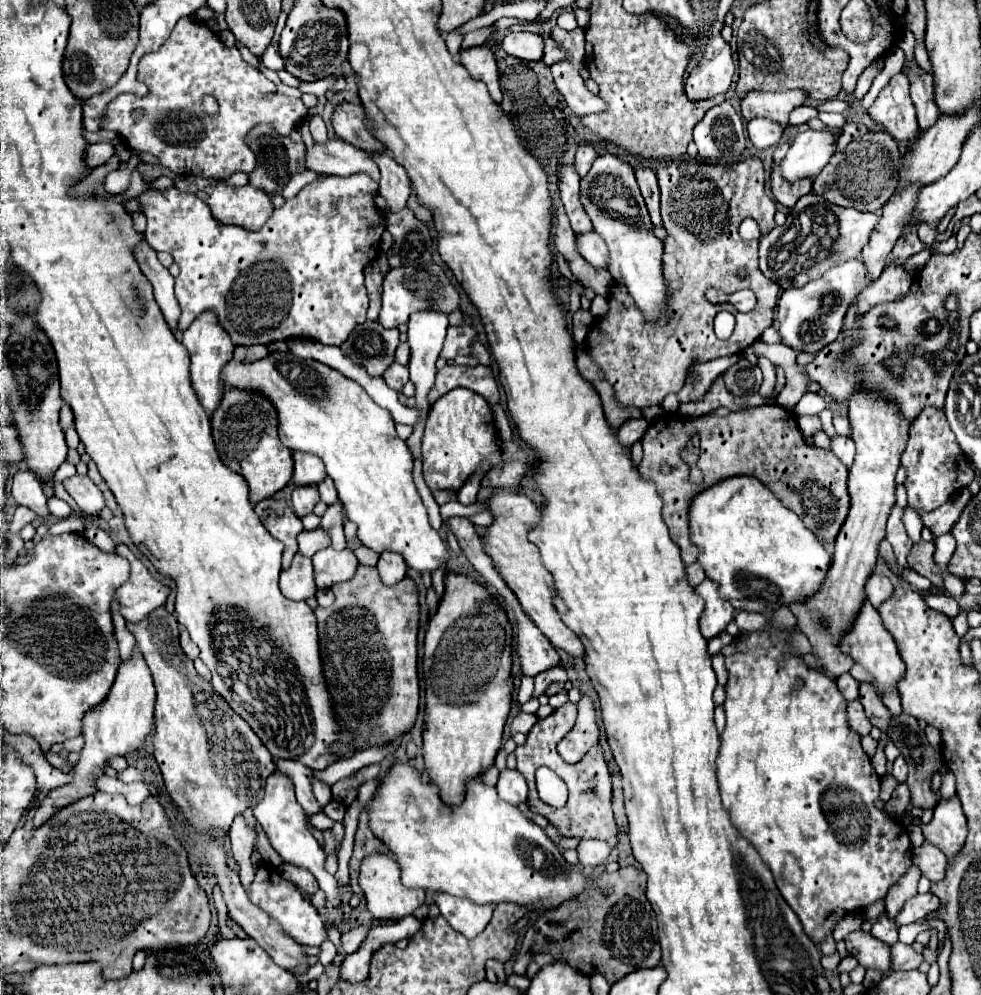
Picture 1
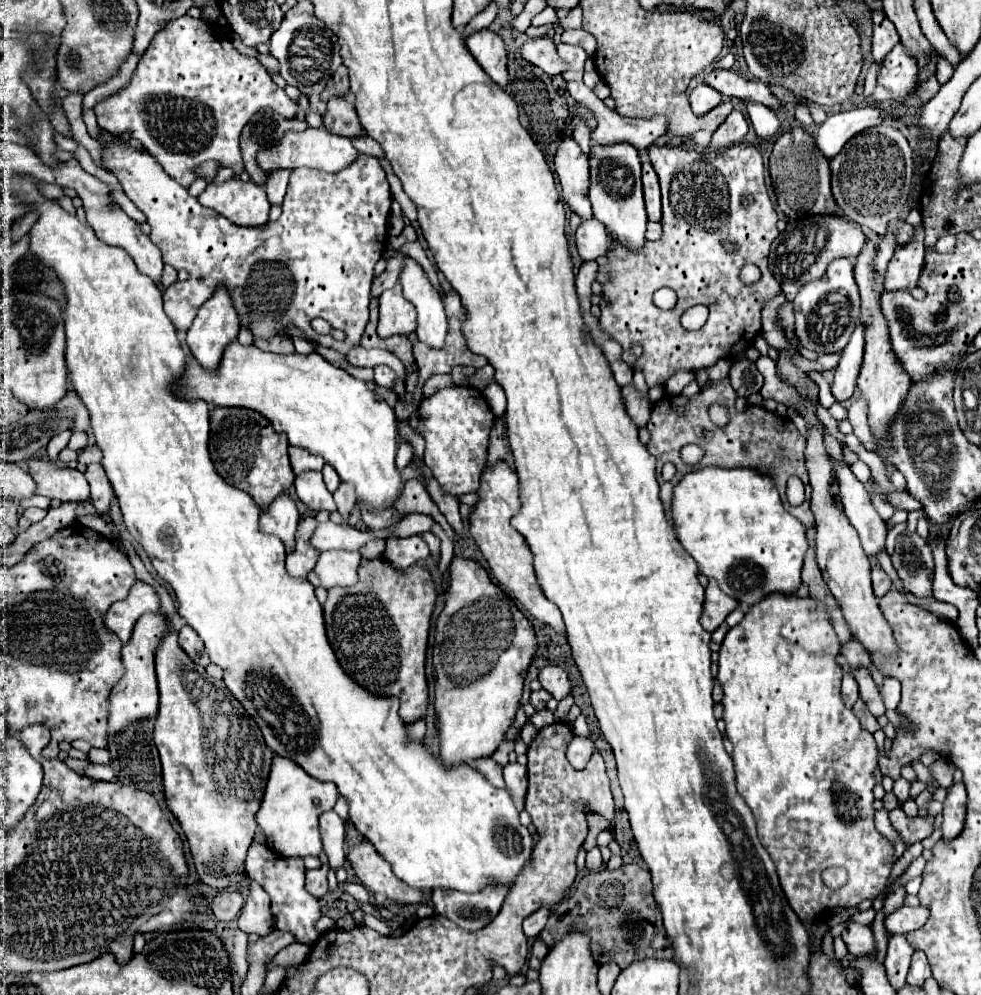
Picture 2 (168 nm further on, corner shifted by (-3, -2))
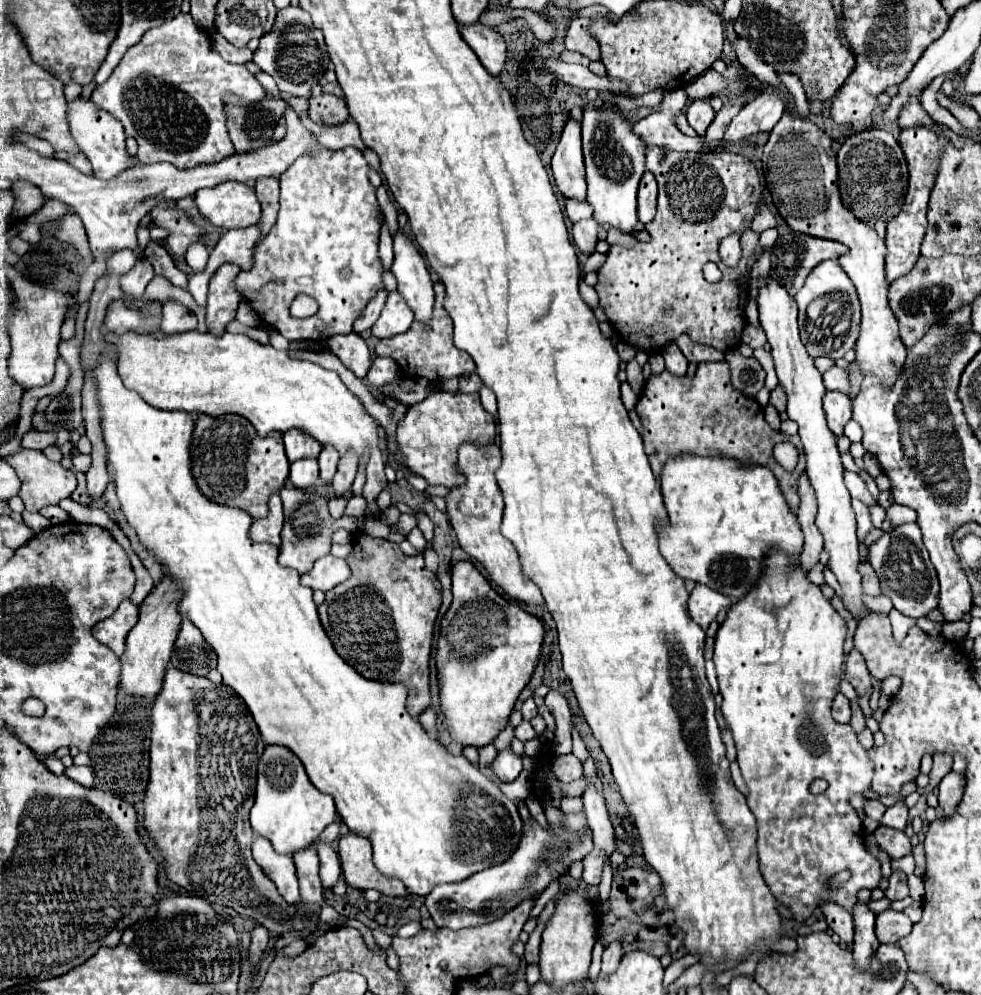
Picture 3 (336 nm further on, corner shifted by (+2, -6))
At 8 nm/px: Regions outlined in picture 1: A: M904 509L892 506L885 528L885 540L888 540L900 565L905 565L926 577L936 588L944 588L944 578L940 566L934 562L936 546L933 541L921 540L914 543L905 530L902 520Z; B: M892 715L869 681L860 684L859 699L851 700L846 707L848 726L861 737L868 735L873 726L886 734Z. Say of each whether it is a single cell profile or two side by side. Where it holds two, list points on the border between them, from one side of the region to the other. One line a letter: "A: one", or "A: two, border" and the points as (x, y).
A: two, border (914, 543), (907, 553), (906, 565)
B: two, border (859, 698), (863, 712), (872, 726)

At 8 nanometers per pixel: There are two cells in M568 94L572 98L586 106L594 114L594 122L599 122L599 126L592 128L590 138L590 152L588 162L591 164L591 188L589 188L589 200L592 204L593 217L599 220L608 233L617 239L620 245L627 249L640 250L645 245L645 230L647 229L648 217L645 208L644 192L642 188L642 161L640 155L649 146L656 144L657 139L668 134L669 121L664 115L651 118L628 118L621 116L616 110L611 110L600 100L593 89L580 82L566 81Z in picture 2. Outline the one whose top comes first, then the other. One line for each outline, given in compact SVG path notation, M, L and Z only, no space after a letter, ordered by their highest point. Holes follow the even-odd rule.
M566 81L568 94L572 98L586 106L591 113L594 114L594 122L599 122L599 126L592 128L590 145L614 145L614 143L628 142L637 147L642 153L645 152L649 146L656 144L657 139L668 134L669 121L664 115L658 115L651 118L628 118L621 116L616 110L611 110L600 100L593 89L580 82Z
M628 142L614 145L590 145L588 162L591 164L589 200L593 217L599 220L608 233L627 249L640 250L645 245L648 217L642 188L642 152Z

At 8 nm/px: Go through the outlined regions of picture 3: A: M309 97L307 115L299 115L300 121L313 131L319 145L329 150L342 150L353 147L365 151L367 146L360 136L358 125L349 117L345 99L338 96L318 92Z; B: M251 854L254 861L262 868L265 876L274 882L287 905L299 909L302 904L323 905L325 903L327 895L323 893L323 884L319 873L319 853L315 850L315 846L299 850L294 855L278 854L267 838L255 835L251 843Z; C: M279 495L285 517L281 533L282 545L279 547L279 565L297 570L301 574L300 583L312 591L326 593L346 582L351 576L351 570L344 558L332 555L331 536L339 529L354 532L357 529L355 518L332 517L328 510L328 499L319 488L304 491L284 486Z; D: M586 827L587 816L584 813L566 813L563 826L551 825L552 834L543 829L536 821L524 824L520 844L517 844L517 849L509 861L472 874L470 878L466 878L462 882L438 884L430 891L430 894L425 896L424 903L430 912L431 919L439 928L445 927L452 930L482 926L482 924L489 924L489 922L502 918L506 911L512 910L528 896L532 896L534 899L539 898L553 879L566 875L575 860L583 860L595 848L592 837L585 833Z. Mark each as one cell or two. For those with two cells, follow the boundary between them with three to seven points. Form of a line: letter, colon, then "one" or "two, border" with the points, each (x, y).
A: two, border (306, 115), (316, 124), (329, 126), (341, 124), (349, 117)
B: two, border (293, 855), (299, 896), (303, 903)
C: two, border (330, 553), (322, 555), (308, 571), (301, 574)
D: one

